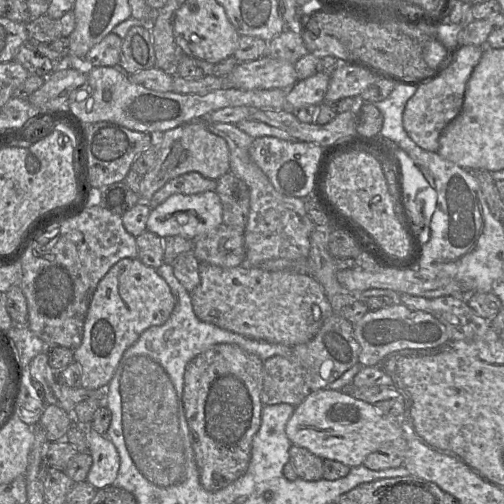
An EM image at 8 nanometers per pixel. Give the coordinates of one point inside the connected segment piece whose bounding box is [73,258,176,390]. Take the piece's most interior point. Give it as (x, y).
(131, 297)

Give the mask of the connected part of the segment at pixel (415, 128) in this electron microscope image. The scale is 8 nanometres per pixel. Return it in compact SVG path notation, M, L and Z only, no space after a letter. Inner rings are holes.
M459 46L450 53L450 60L446 60L445 66L437 77L427 84L419 84L415 93L406 102L403 111L403 128L409 138L420 148L429 152L438 151L439 136L460 113L467 82L483 50L484 46Z

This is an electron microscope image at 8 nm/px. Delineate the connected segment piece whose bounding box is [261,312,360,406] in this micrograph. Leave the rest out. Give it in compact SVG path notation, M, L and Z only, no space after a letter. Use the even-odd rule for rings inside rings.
M340 313L328 317L308 342L292 348L290 356L272 356L264 361L261 401L264 405L300 404L310 393L326 388L345 371L359 362L360 346L354 335L354 324Z

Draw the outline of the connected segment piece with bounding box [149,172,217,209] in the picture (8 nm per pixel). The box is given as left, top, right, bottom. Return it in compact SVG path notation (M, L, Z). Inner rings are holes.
M188 172L168 181L149 202L151 209L159 206L173 194L192 195L206 191L216 191L217 180L204 177L198 172Z

